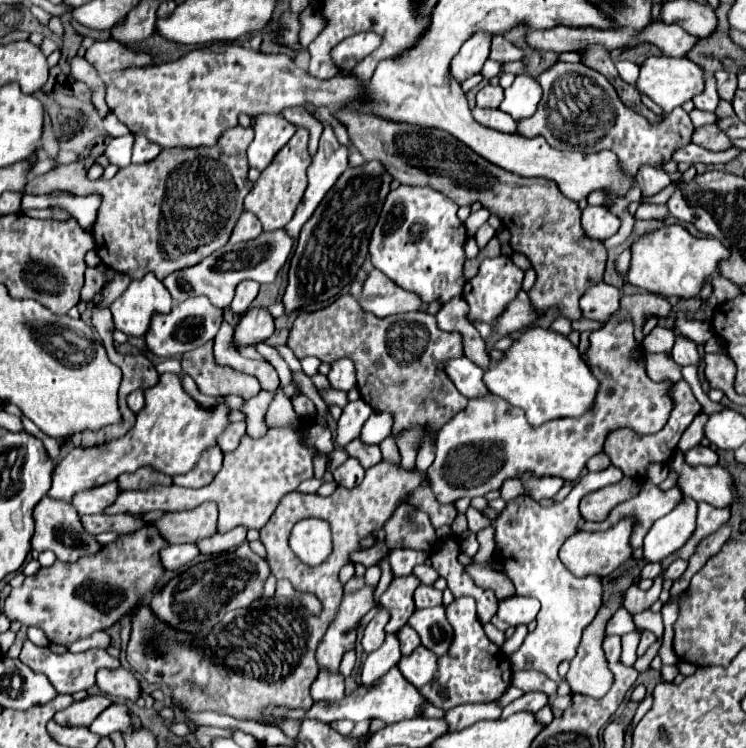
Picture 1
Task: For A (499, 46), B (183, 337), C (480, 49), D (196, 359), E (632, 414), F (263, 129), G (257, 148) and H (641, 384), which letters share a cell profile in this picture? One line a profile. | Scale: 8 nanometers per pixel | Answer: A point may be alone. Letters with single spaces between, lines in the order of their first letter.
A
B
C
D
E H
F G

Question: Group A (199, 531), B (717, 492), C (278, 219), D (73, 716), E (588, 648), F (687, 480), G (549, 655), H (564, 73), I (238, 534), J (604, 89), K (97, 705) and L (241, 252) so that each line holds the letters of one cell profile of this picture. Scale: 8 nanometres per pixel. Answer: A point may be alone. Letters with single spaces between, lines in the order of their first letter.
A
B F
C
D K
E
G
H J
I
L

